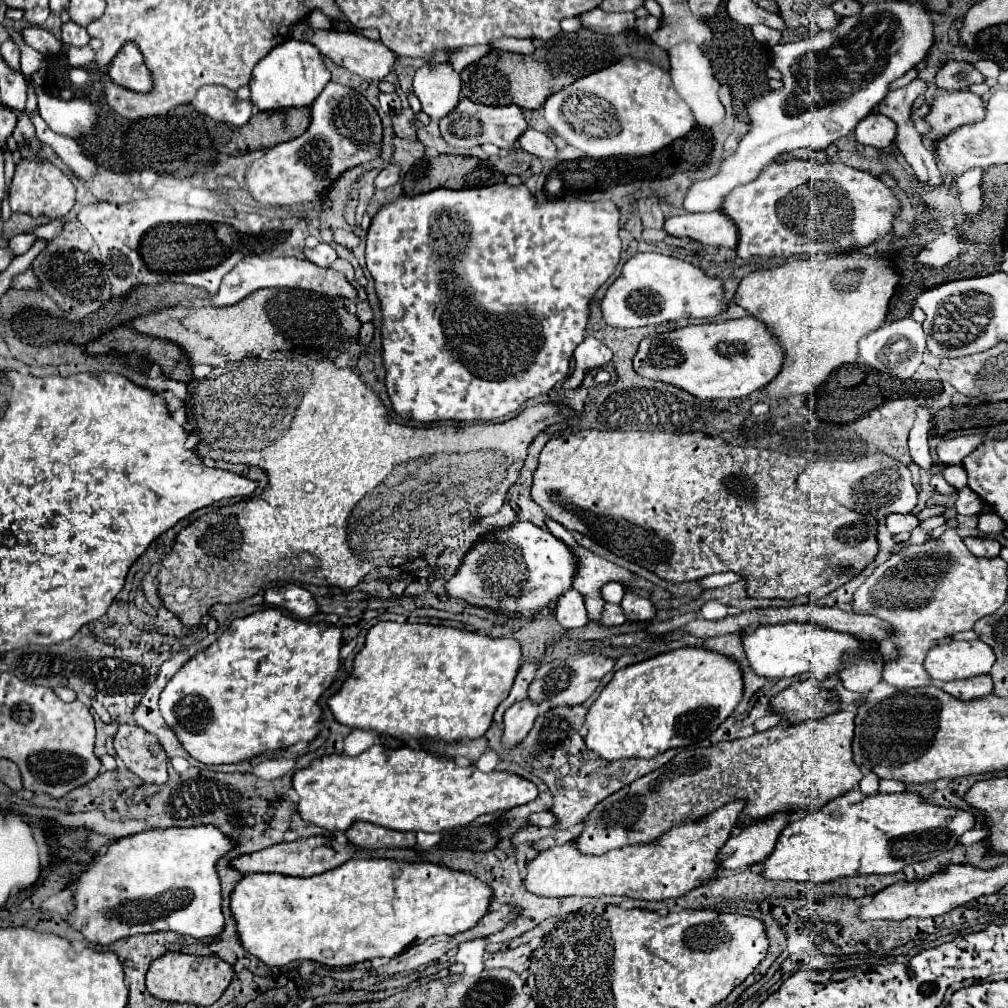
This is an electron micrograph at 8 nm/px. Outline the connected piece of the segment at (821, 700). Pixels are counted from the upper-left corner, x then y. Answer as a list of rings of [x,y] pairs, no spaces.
[[[800,679],[770,699],[774,713],[782,715],[786,723],[818,721],[840,709],[840,697],[824,691],[814,679]]]

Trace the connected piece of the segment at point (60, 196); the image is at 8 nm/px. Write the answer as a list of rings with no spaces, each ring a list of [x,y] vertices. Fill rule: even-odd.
[[[22,159],[20,165],[16,165],[16,173],[10,185],[10,207],[16,213],[28,213],[32,217],[48,215],[52,219],[64,217],[74,207],[76,189],[72,181],[52,163],[42,163],[40,159]]]

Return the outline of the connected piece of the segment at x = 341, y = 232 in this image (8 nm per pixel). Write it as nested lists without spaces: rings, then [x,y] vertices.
[[[334,229],[334,241],[336,241],[338,245],[348,247],[348,249],[354,249],[354,247],[360,243],[358,235],[354,235],[352,231],[346,231],[346,229]]]

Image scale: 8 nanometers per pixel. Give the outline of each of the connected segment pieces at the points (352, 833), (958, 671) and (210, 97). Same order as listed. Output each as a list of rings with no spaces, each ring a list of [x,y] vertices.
[[[356,821],[348,831],[346,837],[352,845],[380,851],[380,849],[410,849],[416,845],[414,833],[402,833],[394,829],[386,829],[380,825],[372,825],[366,821]]]
[[[980,639],[976,641],[948,641],[934,647],[924,667],[934,681],[956,681],[978,675],[990,675],[996,661],[994,651]]]
[[[204,85],[192,99],[192,105],[200,115],[236,127],[246,125],[252,117],[250,101],[236,101],[234,91],[218,85]]]

